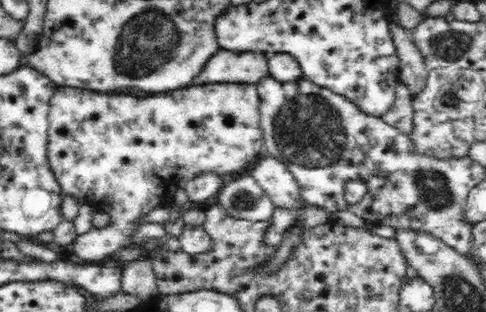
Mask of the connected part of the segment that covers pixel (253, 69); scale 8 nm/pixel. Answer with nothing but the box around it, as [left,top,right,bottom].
[195,49,269,85]

